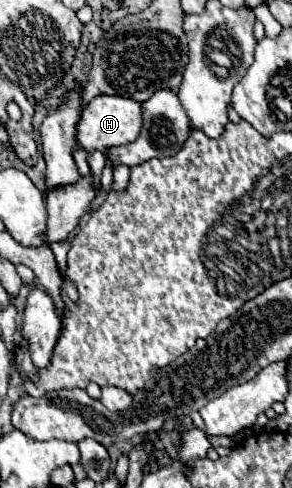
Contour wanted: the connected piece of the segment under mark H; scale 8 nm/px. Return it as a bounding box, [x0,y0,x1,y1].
[77,96,141,152]

